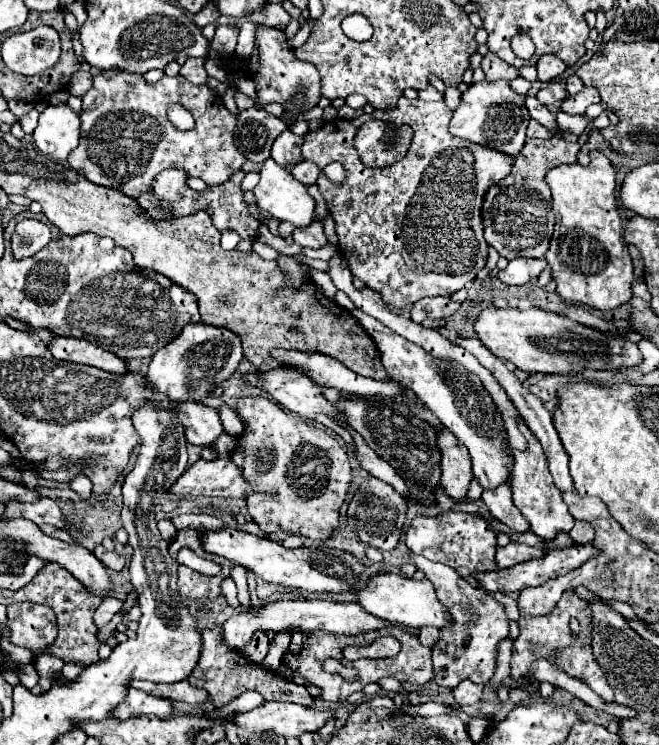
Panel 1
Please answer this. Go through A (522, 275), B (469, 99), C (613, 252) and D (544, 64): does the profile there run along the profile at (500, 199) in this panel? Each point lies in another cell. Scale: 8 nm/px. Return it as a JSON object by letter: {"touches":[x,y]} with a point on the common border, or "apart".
{"A":{"touches":[525,257]},"B":{"touches":[521,148]},"C":{"touches":[552,200]},"D":"apart"}

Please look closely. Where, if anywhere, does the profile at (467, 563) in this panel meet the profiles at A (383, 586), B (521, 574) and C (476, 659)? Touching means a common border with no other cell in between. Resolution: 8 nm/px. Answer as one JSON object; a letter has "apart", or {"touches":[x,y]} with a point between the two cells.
{"A":"apart","B":{"touches":[481,573]},"C":{"touches":[447,566]}}

